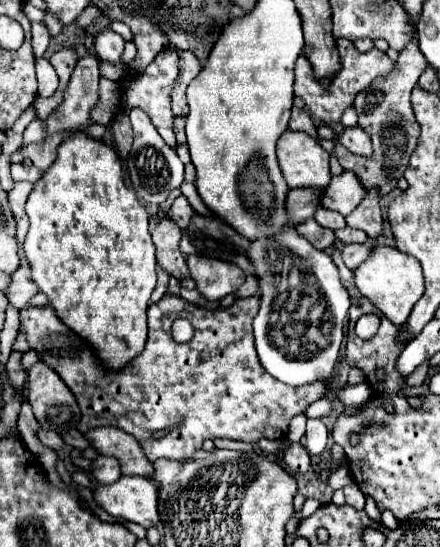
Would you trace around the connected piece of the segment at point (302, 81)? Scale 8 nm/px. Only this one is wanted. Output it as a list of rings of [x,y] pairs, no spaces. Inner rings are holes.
[[[338,39],[336,45],[338,45],[340,59],[342,59],[342,69],[336,73],[336,77],[332,79],[332,83],[330,83],[328,89],[324,89],[324,87],[318,83],[318,79],[316,79],[312,67],[310,67],[310,63],[308,63],[308,59],[304,59],[304,55],[300,55],[300,57],[296,59],[294,95],[302,97],[302,99],[306,101],[308,111],[310,111],[320,123],[326,123],[326,125],[336,125],[336,123],[340,123],[342,111],[354,103],[354,97],[356,97],[364,87],[368,87],[376,77],[388,75],[388,73],[392,71],[392,67],[394,67],[394,61],[392,61],[386,53],[382,53],[380,49],[376,49],[376,47],[374,47],[372,51],[368,51],[368,53],[360,53],[360,51],[356,51],[354,43],[348,41],[348,39]]]

